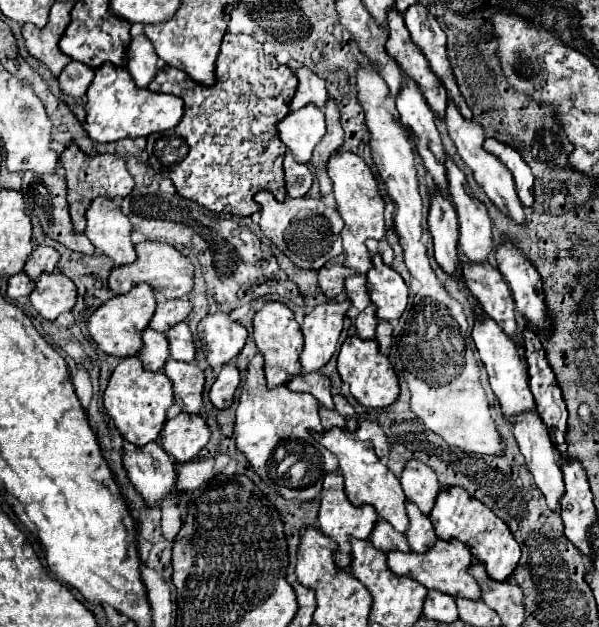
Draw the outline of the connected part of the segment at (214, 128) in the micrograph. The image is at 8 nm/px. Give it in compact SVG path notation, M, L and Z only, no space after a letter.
M226 34L222 40L218 60L220 60L220 64L218 64L218 72L216 72L216 82L212 86L202 86L198 82L192 82L192 78L188 78L182 70L174 68L174 66L162 66L156 74L156 78L150 82L148 90L176 94L184 100L184 116L172 132L178 138L182 138L190 148L188 156L184 160L172 164L172 166L164 166L164 160L158 160L158 162L154 162L154 168L162 176L166 176L174 182L180 196L184 196L192 202L198 202L200 206L204 206L212 212L250 216L260 210L260 206L254 202L256 192L266 190L266 192L274 194L274 198L278 202L282 202L286 196L284 170L282 170L286 146L282 146L282 142L278 138L276 122L288 114L288 102L294 96L298 80L288 66L278 64L274 60L274 56L266 56L262 52L262 44L256 42L252 36Z

